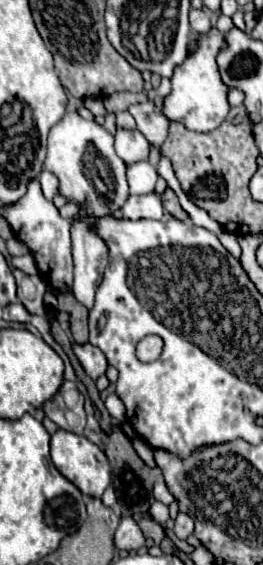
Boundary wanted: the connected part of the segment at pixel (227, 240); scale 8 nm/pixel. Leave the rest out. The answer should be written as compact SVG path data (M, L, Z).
M224 233L224 235L220 235L220 243L234 255L234 257L240 257L240 245L238 245L238 239L236 239L236 235L232 235L232 233Z

